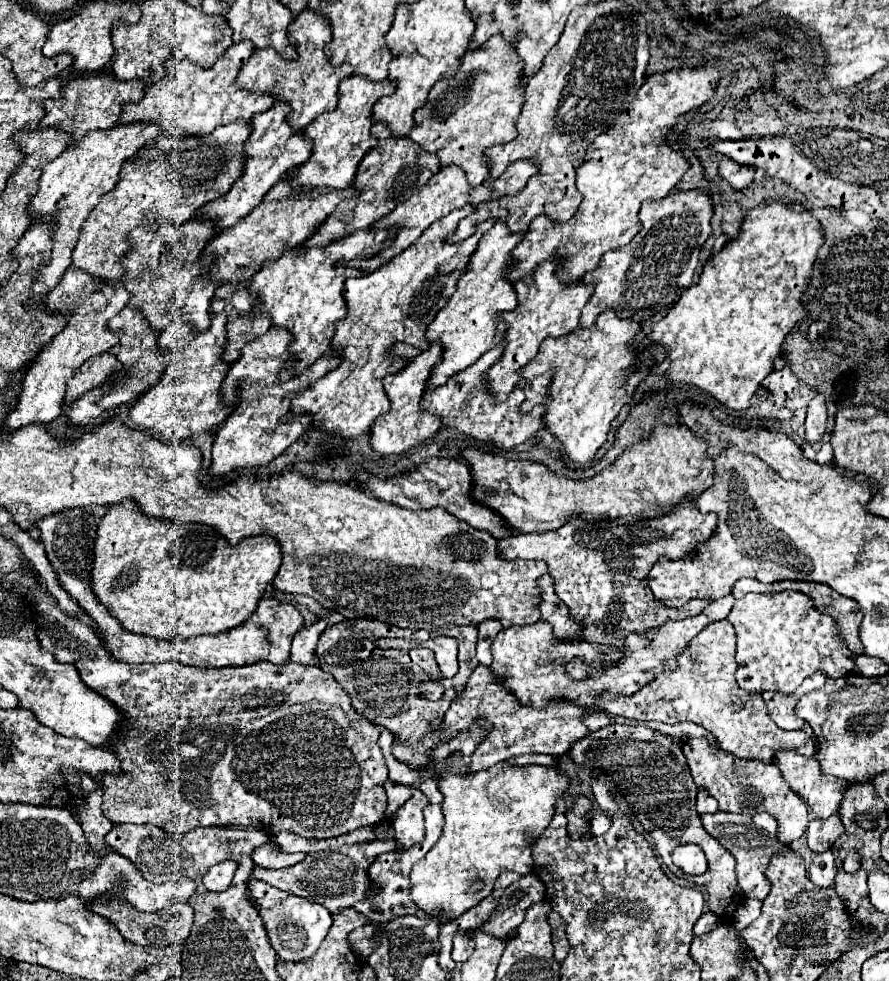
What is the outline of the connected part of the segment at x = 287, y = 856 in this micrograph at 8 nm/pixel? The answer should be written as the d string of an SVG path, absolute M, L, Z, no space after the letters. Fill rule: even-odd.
M273 840L259 846L251 858L255 860L257 866L261 868L287 868L287 866L293 866L297 862L301 862L307 854L305 852L285 852L281 846L277 846Z

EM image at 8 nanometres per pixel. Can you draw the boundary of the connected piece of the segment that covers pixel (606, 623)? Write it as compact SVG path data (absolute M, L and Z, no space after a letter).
M685 504L667 516L641 520L631 526L619 526L611 520L569 520L553 532L517 534L507 540L499 540L499 552L507 560L543 560L555 580L557 596L569 606L573 620L583 624L583 640L623 648L623 638L629 632L643 632L647 628L661 626L667 618L681 620L695 616L711 604L711 600L689 600L681 608L665 608L665 604L657 604L657 600L653 600L653 592L649 592L645 576L661 556L679 560L697 552L697 544L705 544L715 528L715 514L701 514L697 506Z

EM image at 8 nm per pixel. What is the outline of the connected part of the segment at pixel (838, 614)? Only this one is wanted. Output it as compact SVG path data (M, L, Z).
M743 578L739 580L735 586L733 586L733 596L741 598L745 596L747 592L781 592L781 590L797 590L797 592L803 592L805 596L809 596L813 600L813 606L819 610L819 612L825 612L829 616L833 616L835 624L837 624L837 632L841 636L841 640L847 644L847 648L855 654L861 654L863 652L863 644L859 640L859 626L861 626L861 606L855 602L855 600L849 600L847 596L841 596L839 592L835 592L833 588L829 588L827 584L817 584L817 582L801 582L801 580L783 580L783 582L773 582L773 584L761 584L759 580L753 580L753 578Z

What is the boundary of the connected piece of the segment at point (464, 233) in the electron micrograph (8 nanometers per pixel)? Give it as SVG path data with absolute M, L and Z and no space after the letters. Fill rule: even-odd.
M469 216L469 218L463 218L461 222L459 222L459 226L457 226L457 230L449 236L449 240L445 240L445 242L449 242L449 244L455 244L455 242L463 242L465 238L469 238L471 234L473 234L473 230L475 230L475 222L473 222L473 216Z

